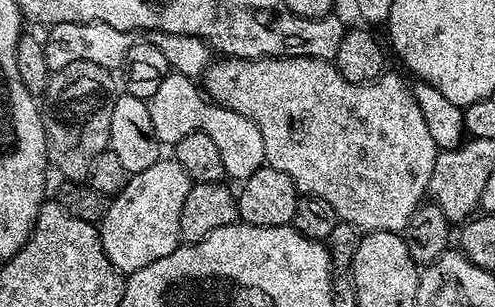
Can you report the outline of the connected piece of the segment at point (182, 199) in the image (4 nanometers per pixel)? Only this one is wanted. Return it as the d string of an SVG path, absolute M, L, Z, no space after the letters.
M172 156L161 157L159 162L150 164L146 172L138 172L129 177L127 184L109 201L106 216L98 223L102 248L116 270L125 276L133 274L138 272L138 268L146 268L146 264L154 264L154 260L162 260L162 256L170 256L170 252L181 245L182 204L186 204L186 196L190 196L192 183L186 168L182 168L182 164L178 164Z

